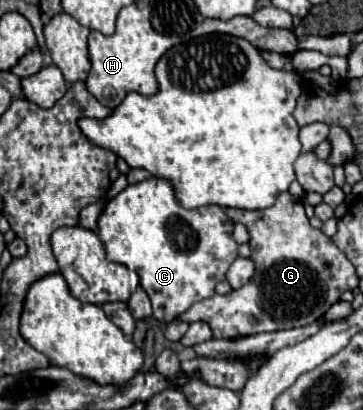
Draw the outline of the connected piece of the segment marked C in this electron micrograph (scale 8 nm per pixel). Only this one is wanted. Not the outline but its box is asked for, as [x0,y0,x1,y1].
[97,176,237,322]

